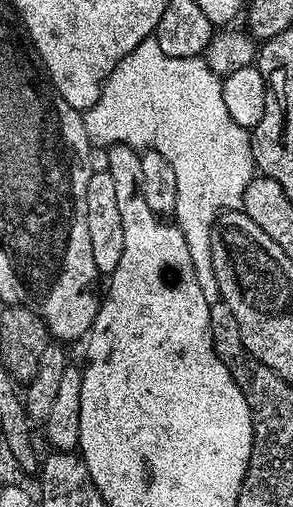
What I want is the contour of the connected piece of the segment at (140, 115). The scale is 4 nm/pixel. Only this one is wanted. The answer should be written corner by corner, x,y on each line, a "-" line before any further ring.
154,38
142,40
137,46
133,46
133,50
129,50
129,54
125,54
125,58
121,58
121,62
117,62
113,74
109,74
109,78
103,84
101,98
97,98
97,102
92,108
88,108
86,112
82,113
82,117
87,141
96,149
106,150
112,144
128,144
136,150
152,148
157,150
157,154
163,155
169,162
169,166
173,166
173,174
177,177
177,206
173,213
173,220
178,224
181,234
185,234
185,246
189,246
189,258
193,258
193,270
197,274
197,286
201,286
201,294
205,294
207,300
215,302
219,300
219,287
215,271
211,269
211,227
215,225
215,219
222,212
230,212
242,205
245,190
249,186
249,182
255,179
257,169
251,149
251,132
237,126
237,122
233,122
233,118
229,118
229,109
225,107
225,98
223,97
222,79
191,80
191,67
193,67
193,61
189,58
169,58
165,54
165,50
161,50
161,46
157,46

